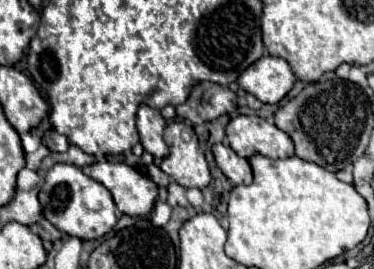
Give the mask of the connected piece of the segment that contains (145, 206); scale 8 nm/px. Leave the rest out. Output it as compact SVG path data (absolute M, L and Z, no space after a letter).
M95 162L91 178L111 192L115 206L127 216L147 216L157 202L155 182L125 162Z

